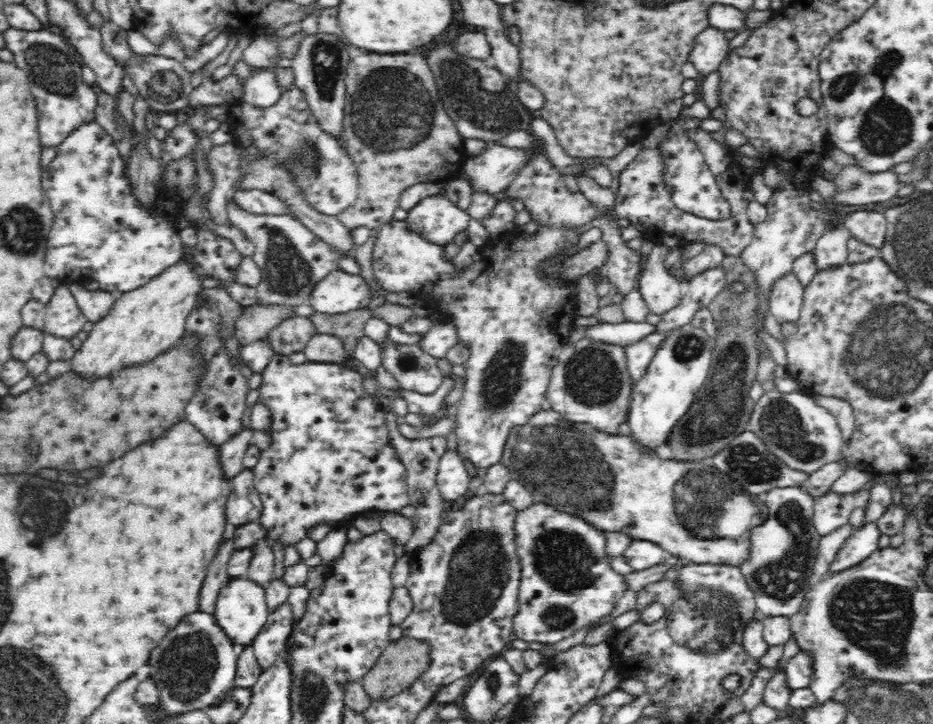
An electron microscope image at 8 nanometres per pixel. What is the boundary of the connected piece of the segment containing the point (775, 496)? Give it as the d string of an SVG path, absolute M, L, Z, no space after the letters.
M776 487L768 490L764 502L768 518L750 531L748 553L737 568L752 590L760 616L790 618L803 607L808 592L826 578L816 567L821 534L813 523L815 498L801 487Z

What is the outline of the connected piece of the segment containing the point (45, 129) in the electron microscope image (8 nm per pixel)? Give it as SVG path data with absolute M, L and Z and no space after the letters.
M8 25L1 33L3 46L14 55L13 62L27 73L29 90L37 109L38 144L42 150L56 147L81 121L95 117L96 94L82 78L82 56L70 41L45 29L25 31Z

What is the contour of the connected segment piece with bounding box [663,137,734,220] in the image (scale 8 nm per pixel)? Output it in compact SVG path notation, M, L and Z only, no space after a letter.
M681 137L672 139L665 147L667 150L667 170L663 179L668 187L670 198L678 209L695 216L707 217L709 220L725 220L732 218L732 206L722 196L709 164L698 148L690 141Z

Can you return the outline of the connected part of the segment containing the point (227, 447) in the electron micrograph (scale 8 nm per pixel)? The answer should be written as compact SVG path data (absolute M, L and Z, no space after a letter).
M244 428L228 442L218 447L218 464L220 464L218 467L222 470L222 476L226 482L230 482L245 468L243 465L244 452L246 452L246 446L253 443L252 433L253 429Z

